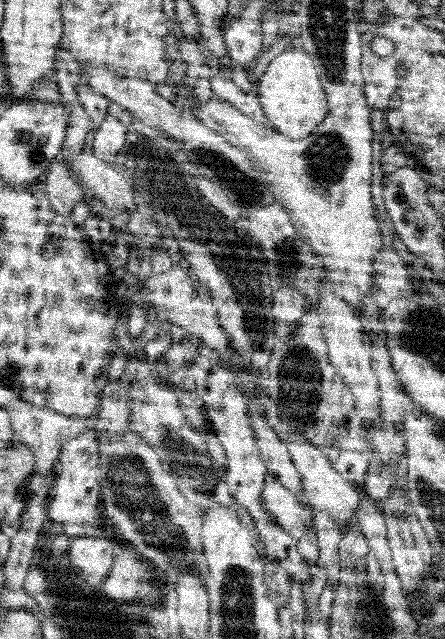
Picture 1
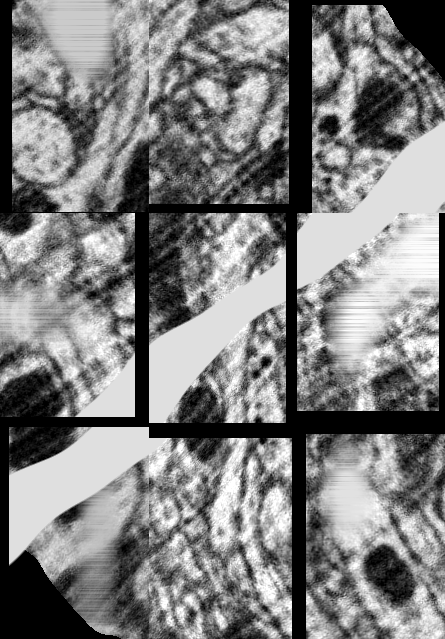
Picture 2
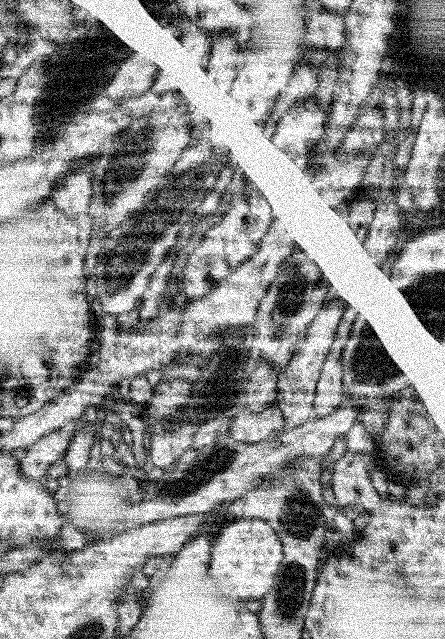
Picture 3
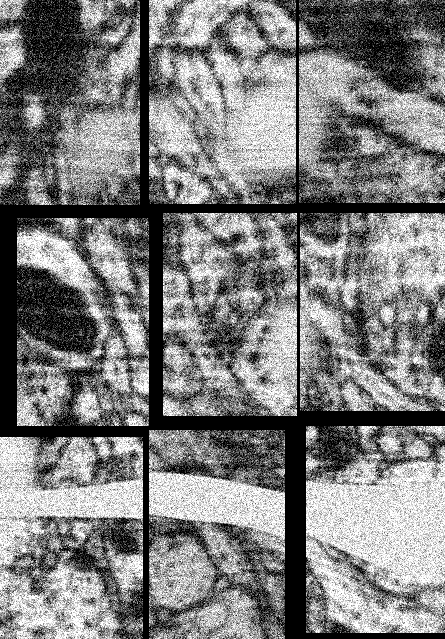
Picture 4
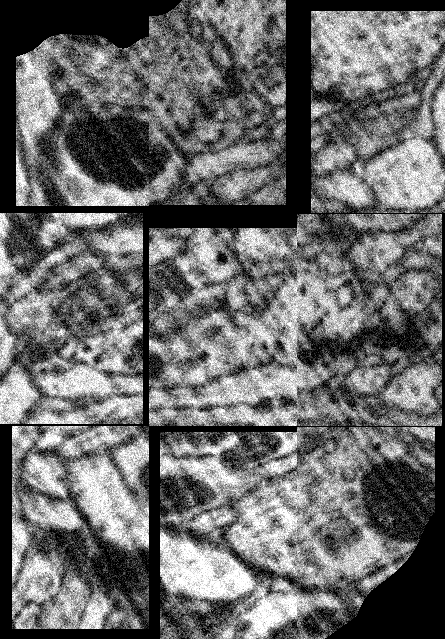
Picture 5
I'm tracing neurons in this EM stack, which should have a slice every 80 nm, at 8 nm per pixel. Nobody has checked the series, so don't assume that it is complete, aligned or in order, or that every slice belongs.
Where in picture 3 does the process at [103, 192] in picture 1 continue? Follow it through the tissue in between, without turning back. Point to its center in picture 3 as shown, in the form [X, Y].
[52, 447]

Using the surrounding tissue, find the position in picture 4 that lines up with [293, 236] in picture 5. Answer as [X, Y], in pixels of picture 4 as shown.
[195, 397]

